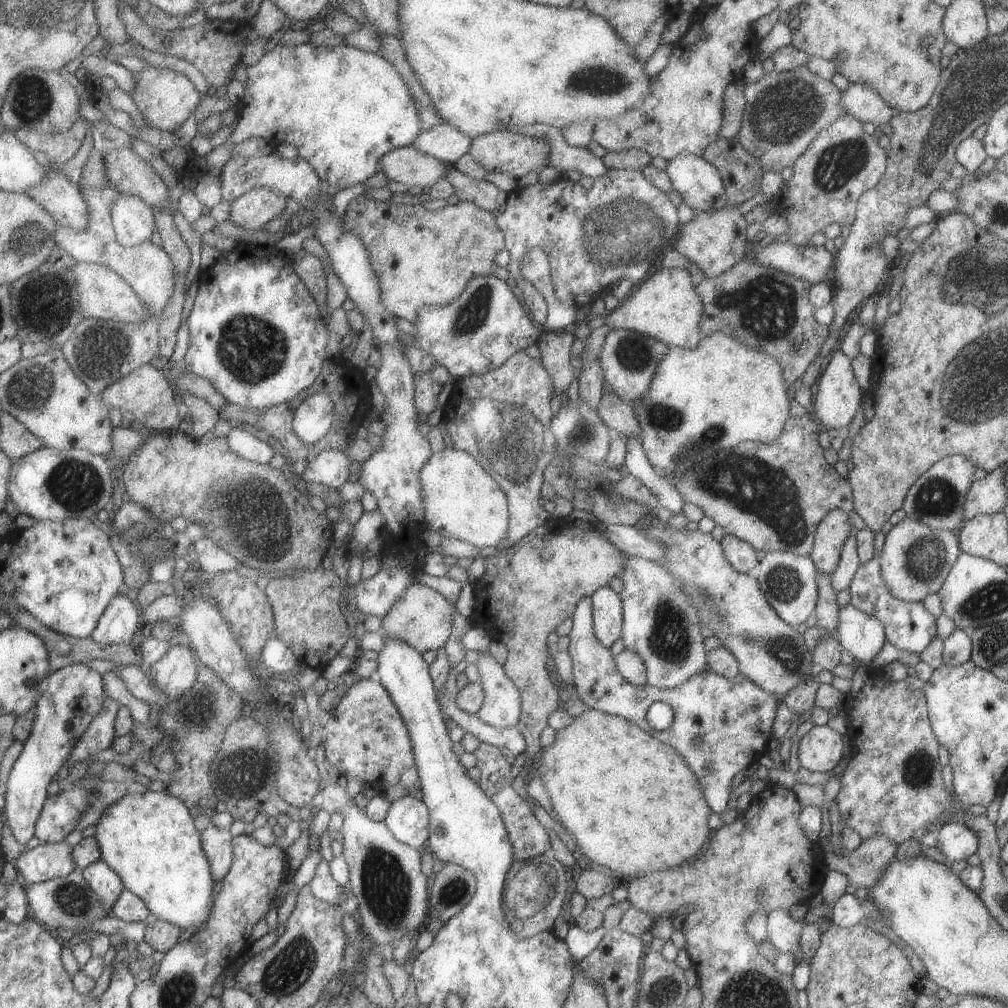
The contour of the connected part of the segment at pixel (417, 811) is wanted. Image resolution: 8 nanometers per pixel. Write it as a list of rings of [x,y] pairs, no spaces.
[[[405,795],[390,803],[385,826],[403,844],[423,850],[428,839],[428,810],[422,800]]]

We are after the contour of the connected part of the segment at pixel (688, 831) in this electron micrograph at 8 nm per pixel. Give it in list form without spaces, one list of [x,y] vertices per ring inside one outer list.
[[[591,708],[578,715],[573,717],[569,726],[555,731],[555,740],[549,747],[541,748],[541,764],[539,768],[536,768],[536,772],[540,773],[544,788],[550,798],[553,815],[575,838],[576,846],[581,854],[589,860],[591,866],[604,869],[619,881],[629,881],[634,876],[664,871],[697,857],[713,835],[708,827],[708,818],[712,810],[702,795],[697,777],[690,771],[685,759],[682,759],[682,756],[674,748],[653,738],[648,732],[641,730],[635,723],[629,722],[623,717],[602,713]]]

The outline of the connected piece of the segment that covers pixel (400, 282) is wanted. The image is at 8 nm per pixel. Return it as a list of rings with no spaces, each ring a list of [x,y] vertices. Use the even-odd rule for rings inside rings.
[[[360,195],[348,202],[340,220],[344,222],[344,230],[359,237],[368,250],[383,308],[393,317],[411,323],[419,307],[447,304],[460,295],[471,277],[491,275],[495,266],[493,257],[504,248],[504,236],[495,224],[496,218],[469,201],[458,200],[453,205],[428,211],[415,201],[411,204],[382,202]]]

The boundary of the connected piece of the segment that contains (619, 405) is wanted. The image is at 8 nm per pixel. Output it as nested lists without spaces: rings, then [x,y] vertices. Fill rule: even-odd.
[[[613,391],[602,393],[599,399],[598,417],[612,433],[625,437],[638,437],[640,435],[639,423],[631,402],[622,401]]]

